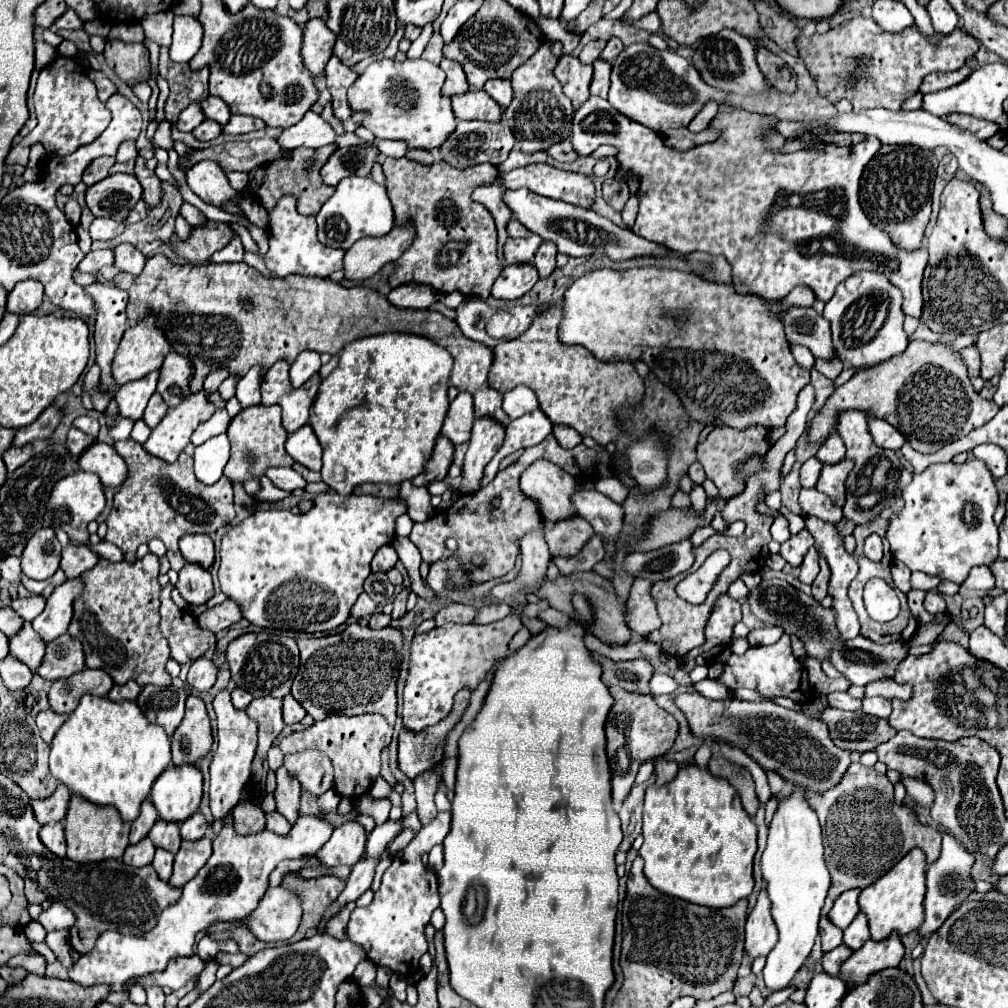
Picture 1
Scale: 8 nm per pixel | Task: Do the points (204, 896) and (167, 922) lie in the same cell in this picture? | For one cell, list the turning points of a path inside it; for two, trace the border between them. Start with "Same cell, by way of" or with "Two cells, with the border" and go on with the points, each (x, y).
Same cell, by way of (191, 918)

